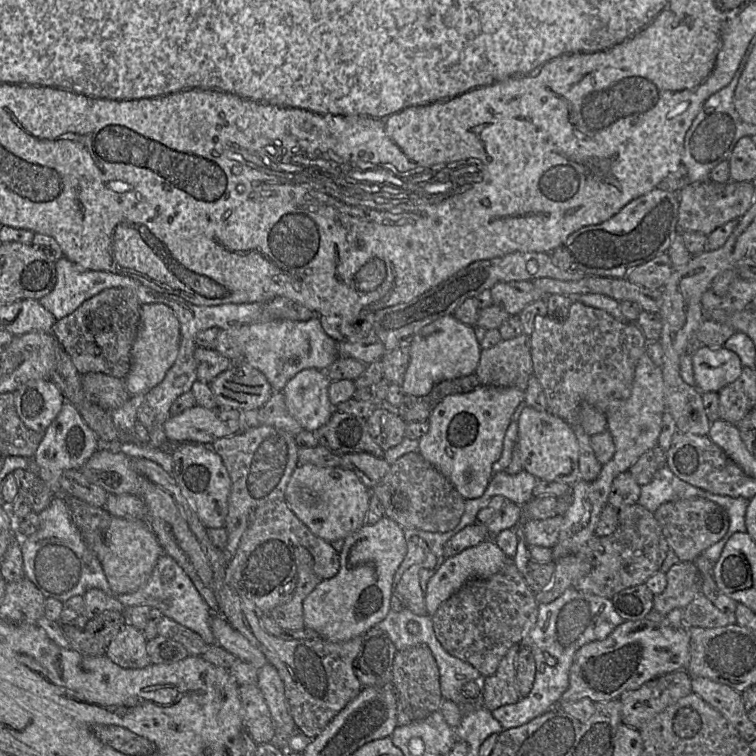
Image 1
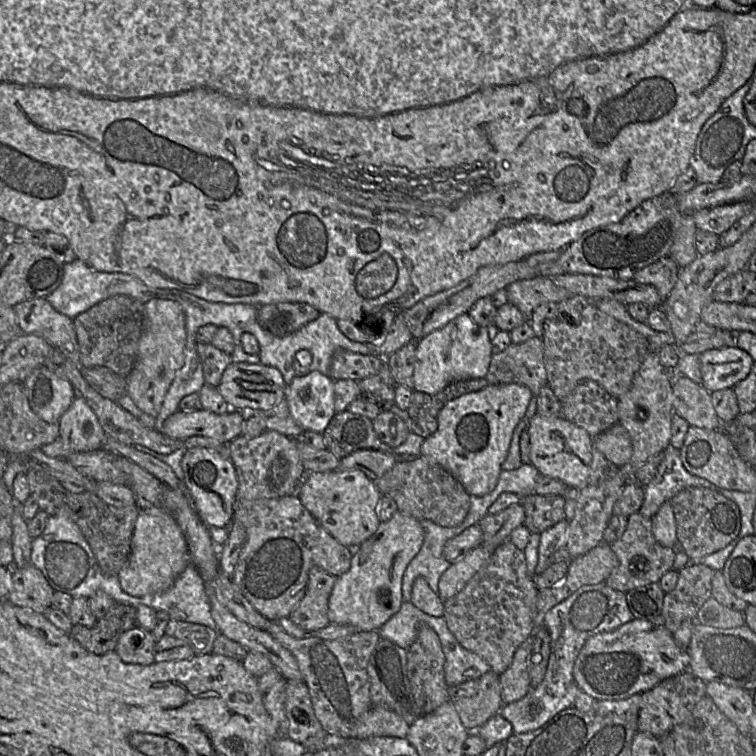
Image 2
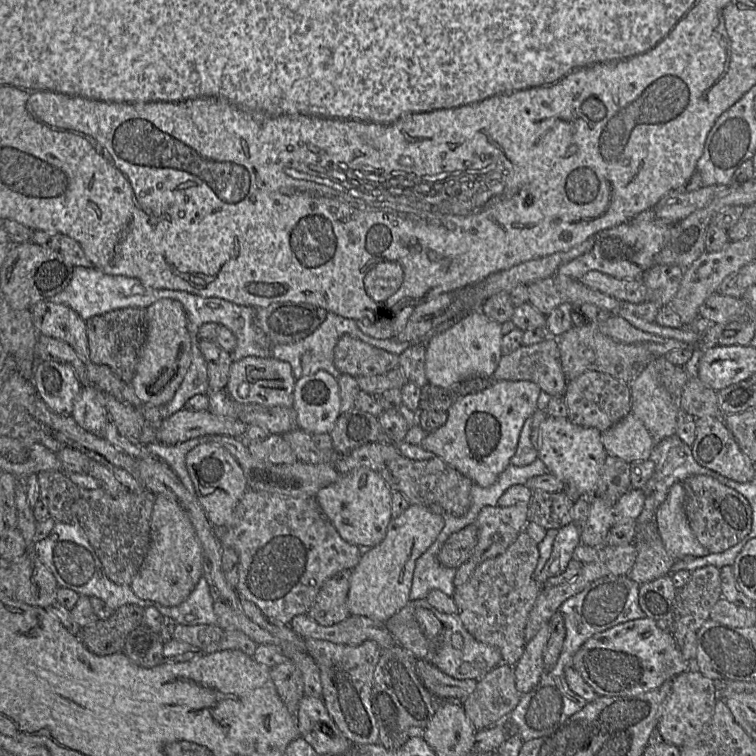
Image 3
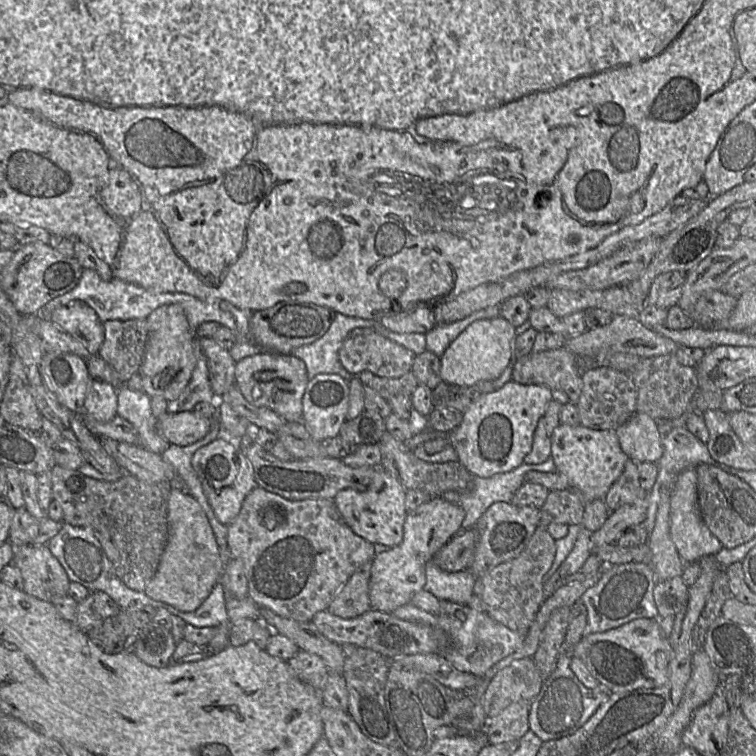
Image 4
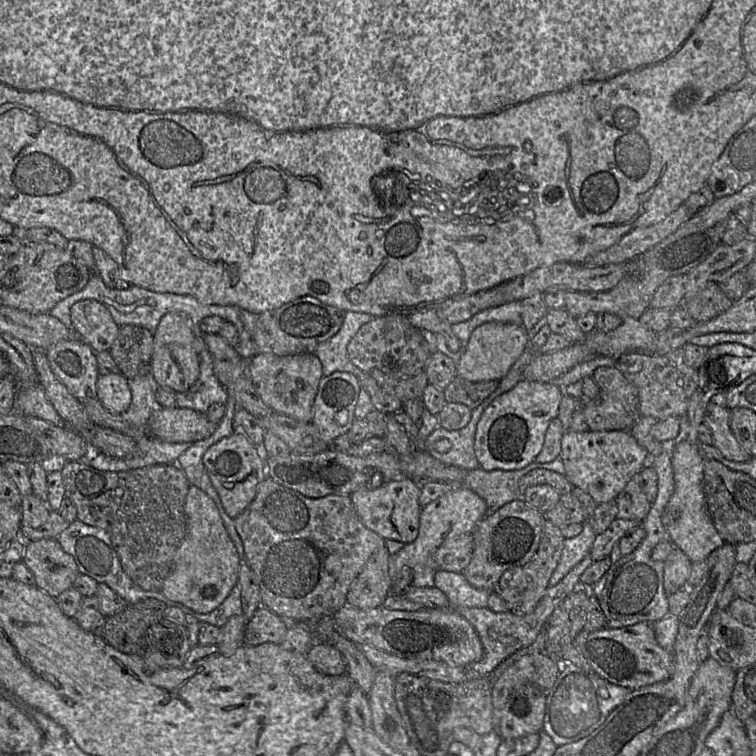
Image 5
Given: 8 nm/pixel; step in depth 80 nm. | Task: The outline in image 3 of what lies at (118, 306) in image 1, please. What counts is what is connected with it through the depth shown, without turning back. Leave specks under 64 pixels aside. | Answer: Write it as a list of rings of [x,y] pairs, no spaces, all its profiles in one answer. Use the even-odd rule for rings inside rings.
[[[128,307],[86,320],[89,356],[92,363],[108,366],[125,384],[132,381],[147,335],[145,309]]]

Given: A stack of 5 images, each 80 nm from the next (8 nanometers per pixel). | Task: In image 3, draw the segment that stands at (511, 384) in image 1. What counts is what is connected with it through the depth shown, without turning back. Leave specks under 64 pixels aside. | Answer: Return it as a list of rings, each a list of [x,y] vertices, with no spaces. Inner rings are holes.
[[[549,337],[531,346],[521,346],[510,354],[503,354],[491,379],[495,381],[530,381],[551,396],[563,396],[568,384],[562,370],[560,351],[555,337]]]

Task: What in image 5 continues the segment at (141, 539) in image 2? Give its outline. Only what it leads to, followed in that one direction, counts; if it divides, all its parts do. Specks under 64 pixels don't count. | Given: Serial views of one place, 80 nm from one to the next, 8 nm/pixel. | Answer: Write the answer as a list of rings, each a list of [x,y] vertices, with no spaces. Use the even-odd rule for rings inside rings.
[[[190,485],[185,501],[187,534],[175,552],[173,567],[159,591],[165,598],[198,614],[218,608],[237,584],[241,559],[230,538],[215,502]]]

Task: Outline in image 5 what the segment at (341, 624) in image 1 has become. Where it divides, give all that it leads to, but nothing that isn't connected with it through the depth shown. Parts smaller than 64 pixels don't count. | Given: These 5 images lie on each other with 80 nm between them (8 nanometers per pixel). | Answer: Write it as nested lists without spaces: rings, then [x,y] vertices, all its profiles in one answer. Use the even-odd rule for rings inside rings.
[[[459,486],[422,507],[417,538],[392,554],[389,559],[391,595],[404,596],[410,586],[434,587],[433,557],[448,541],[463,534],[473,534],[478,524],[488,515],[488,507],[471,489]]]

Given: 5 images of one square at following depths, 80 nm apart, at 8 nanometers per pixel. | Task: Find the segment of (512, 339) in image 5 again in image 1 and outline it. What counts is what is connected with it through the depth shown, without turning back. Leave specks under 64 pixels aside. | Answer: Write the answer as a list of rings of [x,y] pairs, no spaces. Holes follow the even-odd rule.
[[[453,314],[421,328],[409,342],[410,362],[400,385],[403,393],[423,396],[443,380],[474,374],[482,351],[476,331],[475,327],[460,322]]]

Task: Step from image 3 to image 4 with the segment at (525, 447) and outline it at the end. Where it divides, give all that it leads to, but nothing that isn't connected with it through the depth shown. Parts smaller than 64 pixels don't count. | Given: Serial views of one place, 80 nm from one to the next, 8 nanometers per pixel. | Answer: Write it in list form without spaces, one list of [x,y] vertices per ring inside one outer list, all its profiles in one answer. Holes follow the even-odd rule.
[[[552,391],[553,399],[547,405],[546,411],[540,418],[535,430],[531,451],[524,457],[525,464],[540,464],[551,456],[551,435],[561,422],[559,412],[569,398],[562,391]]]

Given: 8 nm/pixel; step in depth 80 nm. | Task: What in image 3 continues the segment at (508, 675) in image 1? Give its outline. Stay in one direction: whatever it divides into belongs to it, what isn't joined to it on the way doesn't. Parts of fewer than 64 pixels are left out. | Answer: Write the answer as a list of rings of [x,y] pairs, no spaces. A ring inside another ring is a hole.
[[[548,622],[525,644],[523,655],[514,665],[516,688],[523,695],[533,689],[546,674],[543,653],[549,637]]]

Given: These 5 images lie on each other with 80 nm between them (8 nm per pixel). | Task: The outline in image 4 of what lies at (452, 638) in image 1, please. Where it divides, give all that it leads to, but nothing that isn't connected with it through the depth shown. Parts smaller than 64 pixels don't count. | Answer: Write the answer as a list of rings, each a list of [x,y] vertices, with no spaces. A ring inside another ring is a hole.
[[[539,527],[522,553],[492,568],[476,578],[474,595],[486,604],[487,613],[495,621],[520,634],[527,631],[544,601],[544,576],[551,568],[556,555],[555,539],[545,527]]]

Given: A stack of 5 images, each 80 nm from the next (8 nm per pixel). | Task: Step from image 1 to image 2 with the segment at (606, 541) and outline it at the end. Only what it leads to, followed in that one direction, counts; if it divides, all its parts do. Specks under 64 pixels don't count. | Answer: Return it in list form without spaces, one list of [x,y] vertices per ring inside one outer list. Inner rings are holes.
[[[639,512],[627,517],[627,528],[622,537],[610,544],[618,558],[618,566],[604,581],[609,587],[621,592],[628,592],[639,586],[659,582],[661,577],[673,567],[676,551],[661,545],[652,533],[651,518]]]

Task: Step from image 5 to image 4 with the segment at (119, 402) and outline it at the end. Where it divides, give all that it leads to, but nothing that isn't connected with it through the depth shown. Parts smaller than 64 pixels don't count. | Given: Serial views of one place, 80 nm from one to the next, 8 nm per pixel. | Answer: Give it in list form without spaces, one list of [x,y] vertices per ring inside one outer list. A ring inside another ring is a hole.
[[[92,380],[88,390],[84,411],[97,421],[109,422],[117,416],[118,390],[115,386]]]

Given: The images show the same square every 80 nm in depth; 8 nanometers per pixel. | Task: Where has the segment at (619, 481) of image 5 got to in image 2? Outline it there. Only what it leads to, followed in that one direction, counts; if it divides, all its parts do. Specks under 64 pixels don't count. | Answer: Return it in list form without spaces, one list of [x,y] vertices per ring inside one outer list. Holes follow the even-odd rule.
[[[539,413],[529,419],[529,459],[540,475],[580,489],[588,484],[589,465],[592,460],[593,437],[583,428],[562,415],[544,416]]]

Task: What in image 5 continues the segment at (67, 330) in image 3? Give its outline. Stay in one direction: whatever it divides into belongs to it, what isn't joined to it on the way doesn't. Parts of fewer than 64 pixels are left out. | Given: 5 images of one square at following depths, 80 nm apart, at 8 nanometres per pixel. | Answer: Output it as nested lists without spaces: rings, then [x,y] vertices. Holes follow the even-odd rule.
[[[95,300],[76,302],[70,311],[72,330],[96,352],[109,351],[119,333],[110,311]]]

